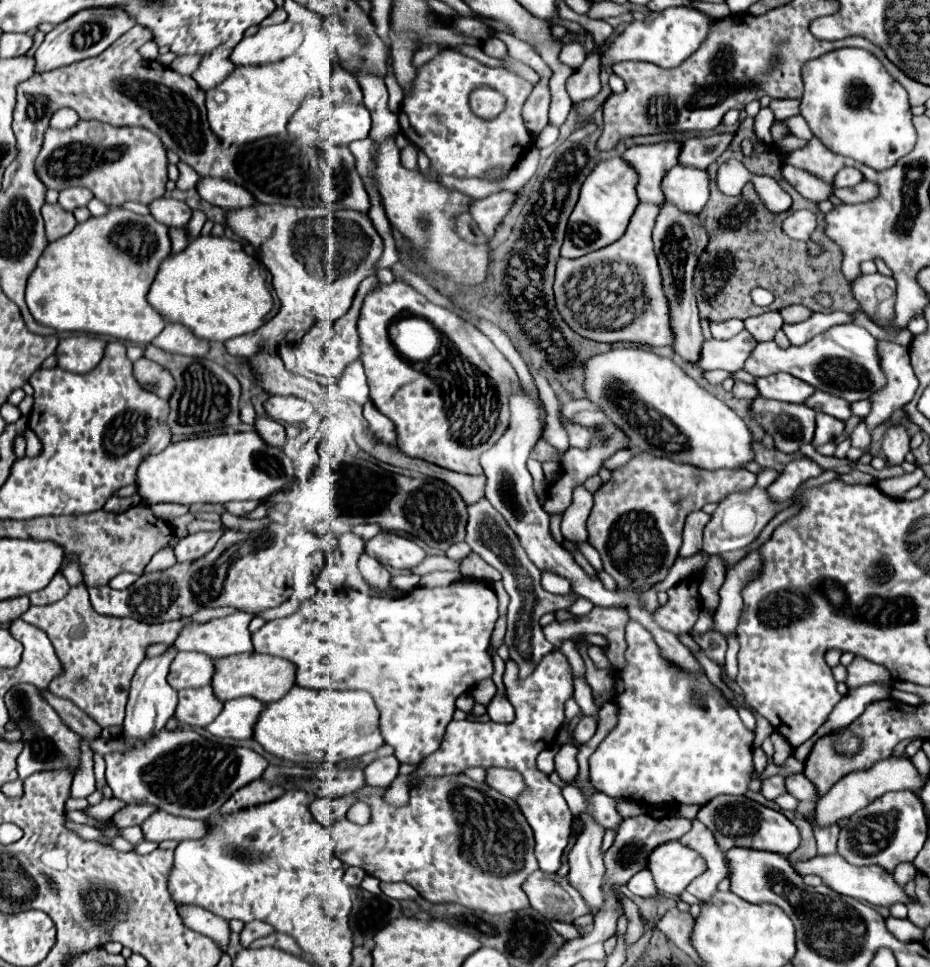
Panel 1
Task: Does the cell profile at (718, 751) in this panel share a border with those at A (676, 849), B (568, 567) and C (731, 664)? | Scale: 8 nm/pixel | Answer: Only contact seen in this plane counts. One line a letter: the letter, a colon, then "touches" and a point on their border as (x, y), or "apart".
A: apart
B: touches (659, 649)
C: apart

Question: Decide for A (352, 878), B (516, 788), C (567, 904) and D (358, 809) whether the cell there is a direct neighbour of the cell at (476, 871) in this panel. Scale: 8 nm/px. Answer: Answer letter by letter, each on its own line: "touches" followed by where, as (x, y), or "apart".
A: touches (357, 867)
B: touches (499, 792)
C: touches (525, 891)
D: touches (369, 811)

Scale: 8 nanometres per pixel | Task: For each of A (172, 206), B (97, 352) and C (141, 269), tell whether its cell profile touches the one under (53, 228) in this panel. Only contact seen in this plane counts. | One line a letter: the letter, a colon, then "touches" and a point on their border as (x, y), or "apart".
A: apart
B: apart
C: touches (65, 234)

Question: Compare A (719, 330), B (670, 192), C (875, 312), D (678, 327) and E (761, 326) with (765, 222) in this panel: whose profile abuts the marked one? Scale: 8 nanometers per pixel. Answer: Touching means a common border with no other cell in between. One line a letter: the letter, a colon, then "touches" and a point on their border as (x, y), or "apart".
A: touches (727, 319)
B: touches (709, 191)
C: touches (852, 295)
D: touches (696, 263)
E: touches (761, 313)

